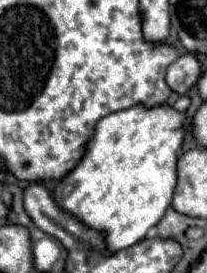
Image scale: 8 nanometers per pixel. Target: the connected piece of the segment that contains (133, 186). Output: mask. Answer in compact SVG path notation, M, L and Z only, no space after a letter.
M141 104L99 120L91 140L87 142L85 156L53 190L57 206L75 216L87 228L101 232L109 252L119 252L143 240L147 230L155 226L171 206L177 184L177 152L185 136L183 120L185 116L171 106L145 108Z

